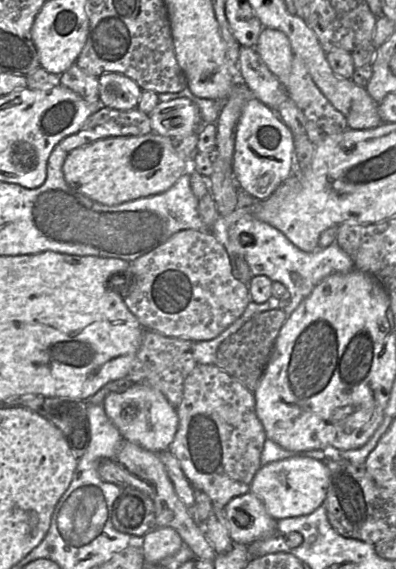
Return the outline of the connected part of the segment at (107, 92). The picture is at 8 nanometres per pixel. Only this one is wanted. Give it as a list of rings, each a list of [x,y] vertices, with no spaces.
[[[118,73],[103,74],[98,81],[101,106],[120,111],[137,107],[143,90],[135,81]]]

